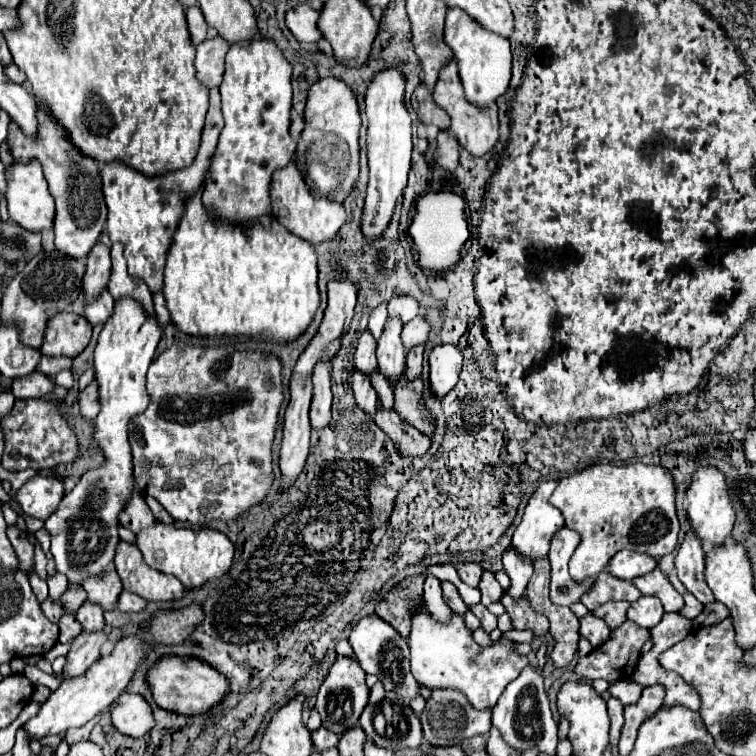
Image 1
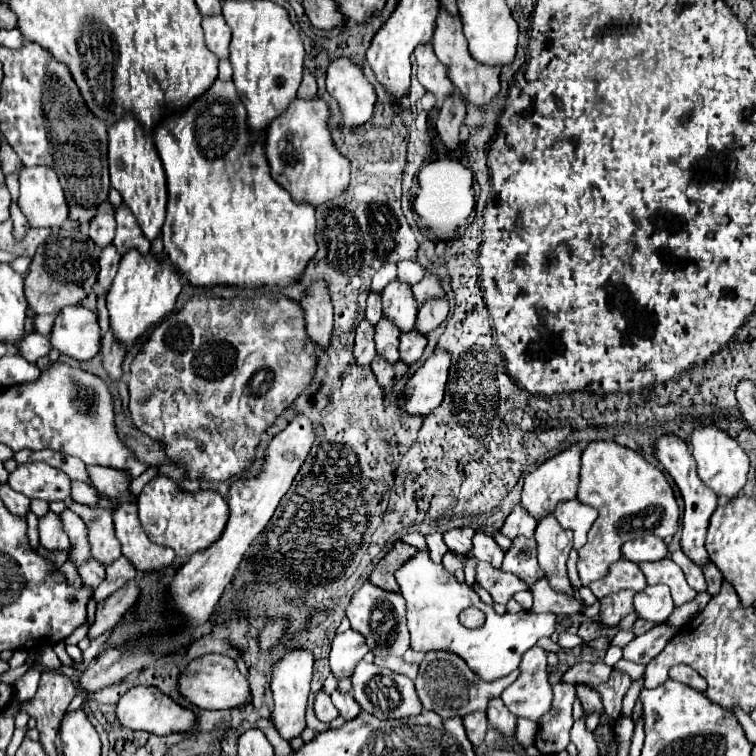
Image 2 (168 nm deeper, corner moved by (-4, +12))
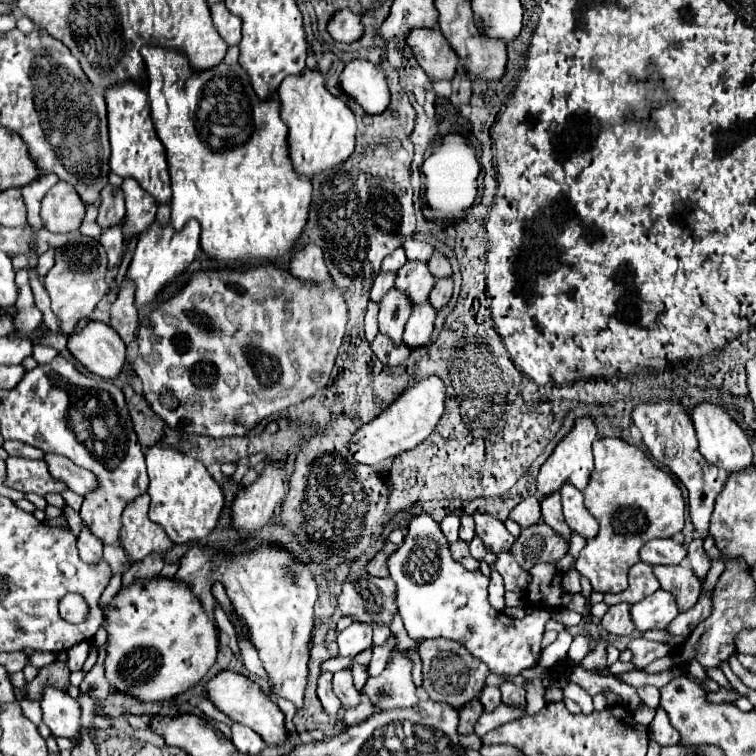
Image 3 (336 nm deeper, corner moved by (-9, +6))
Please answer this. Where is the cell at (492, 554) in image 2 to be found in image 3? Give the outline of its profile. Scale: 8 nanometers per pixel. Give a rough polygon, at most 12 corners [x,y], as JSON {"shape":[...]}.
{"shape":[[475,514],[477,536],[493,554],[511,550],[503,522]]}

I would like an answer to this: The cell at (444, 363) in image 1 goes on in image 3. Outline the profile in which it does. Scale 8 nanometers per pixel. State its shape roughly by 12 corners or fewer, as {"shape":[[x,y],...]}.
{"shape":[[427,376],[351,438],[351,454],[379,464],[437,426],[445,384]]}

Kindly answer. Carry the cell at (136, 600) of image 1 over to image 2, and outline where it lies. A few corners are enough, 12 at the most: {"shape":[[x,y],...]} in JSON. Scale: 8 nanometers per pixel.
{"shape":[[124,556],[112,560],[94,590],[96,604],[122,588],[136,570]]}

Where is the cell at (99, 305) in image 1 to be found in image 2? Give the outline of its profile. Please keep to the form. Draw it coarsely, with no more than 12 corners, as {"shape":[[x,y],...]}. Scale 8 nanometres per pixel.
{"shape":[[114,244],[102,248],[98,284],[108,290],[120,256]]}

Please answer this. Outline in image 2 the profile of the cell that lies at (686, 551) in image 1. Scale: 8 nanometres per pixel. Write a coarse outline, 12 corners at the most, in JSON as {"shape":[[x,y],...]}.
{"shape":[[664,434],[658,462],[684,498],[682,550],[708,560],[708,520],[718,496],[702,484],[686,440]]}

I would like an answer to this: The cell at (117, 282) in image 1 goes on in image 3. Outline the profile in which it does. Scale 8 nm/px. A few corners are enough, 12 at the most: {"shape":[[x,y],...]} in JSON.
{"shape":[[123,180],[127,204],[123,238],[141,236],[157,206],[135,180]]}

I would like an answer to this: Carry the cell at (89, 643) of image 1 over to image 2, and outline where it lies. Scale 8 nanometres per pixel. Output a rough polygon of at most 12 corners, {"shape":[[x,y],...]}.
{"shape":[[138,578],[96,608],[88,636],[112,628],[140,596]]}

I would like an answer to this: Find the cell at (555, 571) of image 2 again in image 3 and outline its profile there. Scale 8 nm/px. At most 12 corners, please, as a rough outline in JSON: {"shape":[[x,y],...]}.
{"shape":[[551,494],[541,502],[543,522],[571,542],[571,528],[561,514],[561,496]]}

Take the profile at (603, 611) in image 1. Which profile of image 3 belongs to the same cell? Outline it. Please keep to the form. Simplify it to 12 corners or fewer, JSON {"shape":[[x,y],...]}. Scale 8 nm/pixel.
{"shape":[[629,604],[609,606],[601,626],[615,634],[633,634]]}

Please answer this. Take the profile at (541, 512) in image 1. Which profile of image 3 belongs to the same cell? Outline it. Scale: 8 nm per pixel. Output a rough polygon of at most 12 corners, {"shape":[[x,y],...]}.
{"shape":[[589,418],[557,444],[537,476],[539,500],[563,484],[583,490],[597,428]]}

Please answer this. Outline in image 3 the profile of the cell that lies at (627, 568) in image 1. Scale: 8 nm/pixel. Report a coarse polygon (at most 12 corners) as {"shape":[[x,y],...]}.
{"shape":[[649,540],[641,562],[681,564],[687,556],[675,540]]}

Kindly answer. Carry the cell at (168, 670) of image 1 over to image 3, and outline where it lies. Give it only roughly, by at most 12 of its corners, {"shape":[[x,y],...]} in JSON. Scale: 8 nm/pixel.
{"shape":[[221,670],[207,698],[269,746],[287,742],[283,712],[247,676]]}

